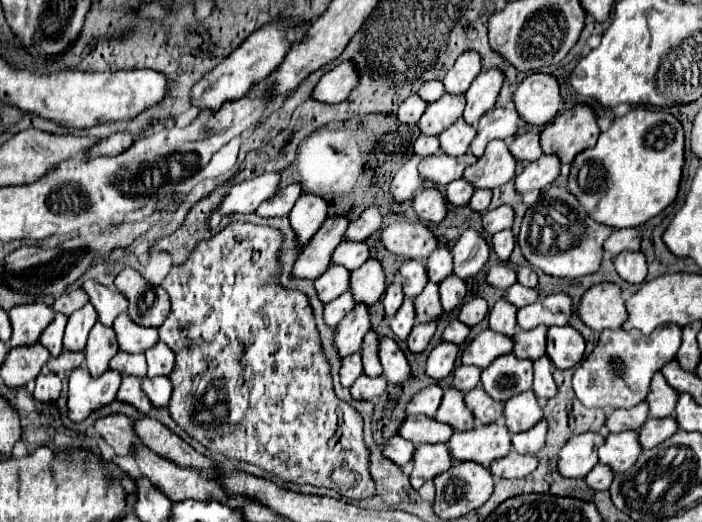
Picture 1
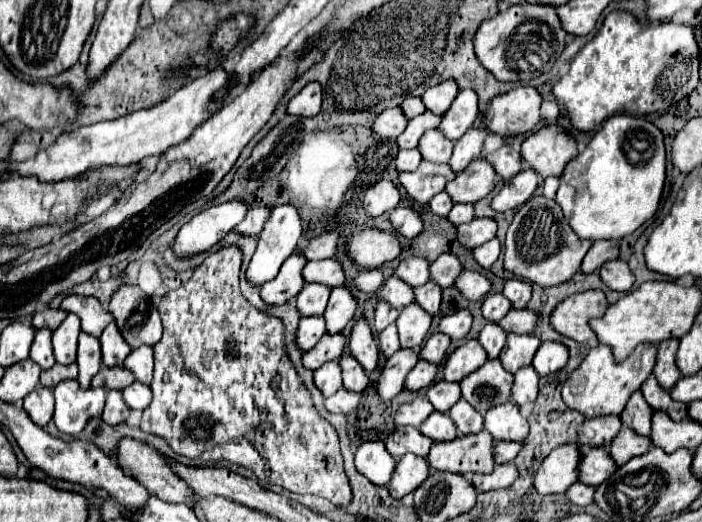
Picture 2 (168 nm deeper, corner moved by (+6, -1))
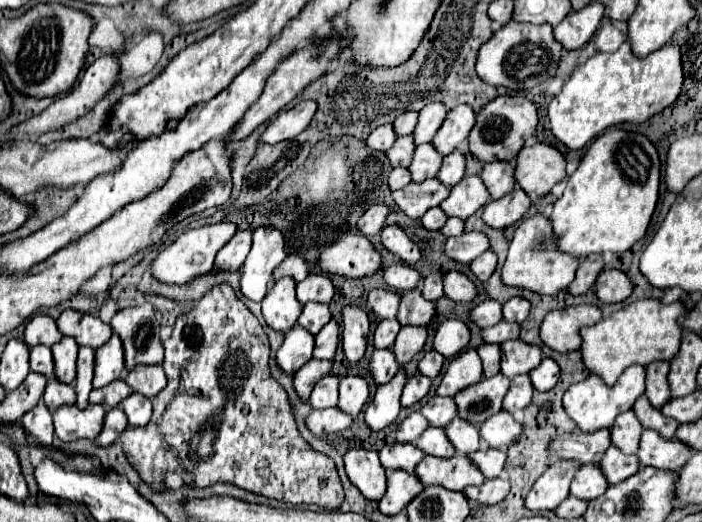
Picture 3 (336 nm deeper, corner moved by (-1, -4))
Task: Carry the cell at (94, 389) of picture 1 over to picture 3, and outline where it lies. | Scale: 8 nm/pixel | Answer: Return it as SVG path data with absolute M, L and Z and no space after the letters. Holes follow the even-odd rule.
M61 405L53 413L55 435L63 441L77 441L81 437L95 439L103 429L103 419L103 405L89 405L87 409L79 409L77 405Z

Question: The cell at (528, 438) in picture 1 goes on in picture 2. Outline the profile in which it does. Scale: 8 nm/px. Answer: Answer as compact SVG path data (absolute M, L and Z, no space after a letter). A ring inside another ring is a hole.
M494 442L494 464L506 464L506 462L512 462L518 452L520 452L522 444L518 442Z

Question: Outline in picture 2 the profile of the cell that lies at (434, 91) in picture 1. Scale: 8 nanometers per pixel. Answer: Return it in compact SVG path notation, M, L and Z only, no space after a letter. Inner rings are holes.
M404 98L402 104L400 104L400 108L402 108L402 114L406 114L408 120L412 120L418 114L424 112L424 104L422 104L420 98Z

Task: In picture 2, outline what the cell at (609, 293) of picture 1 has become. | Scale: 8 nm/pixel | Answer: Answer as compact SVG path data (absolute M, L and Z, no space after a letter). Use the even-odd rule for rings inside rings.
M588 290L566 298L554 308L550 326L566 338L580 344L596 344L596 336L588 326L590 318L600 318L608 308L608 300L602 290Z

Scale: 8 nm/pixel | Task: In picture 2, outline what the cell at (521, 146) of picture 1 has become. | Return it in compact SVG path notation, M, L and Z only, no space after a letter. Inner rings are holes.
M504 144L502 148L498 148L496 152L488 154L486 160L490 160L490 166L496 170L496 174L508 182L510 178L514 178L520 170L522 170L522 158L520 152L514 150L510 144Z

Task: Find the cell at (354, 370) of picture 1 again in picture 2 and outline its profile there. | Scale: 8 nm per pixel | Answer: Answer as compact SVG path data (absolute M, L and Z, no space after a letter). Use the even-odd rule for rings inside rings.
M326 362L318 370L314 370L314 384L322 392L324 398L332 396L336 390L342 388L342 372L338 362Z

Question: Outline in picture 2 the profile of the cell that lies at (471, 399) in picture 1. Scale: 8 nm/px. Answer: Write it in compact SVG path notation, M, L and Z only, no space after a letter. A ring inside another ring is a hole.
M462 398L448 410L448 416L456 424L460 434L478 434L484 426L484 416L478 414L468 402Z

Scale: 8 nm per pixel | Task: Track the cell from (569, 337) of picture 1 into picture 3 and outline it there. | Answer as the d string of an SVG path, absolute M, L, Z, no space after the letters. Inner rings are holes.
M547 357L541 361L541 365L537 369L533 369L529 373L529 377L537 391L549 391L551 387L555 387L555 383L559 379L559 365L557 365L557 361Z

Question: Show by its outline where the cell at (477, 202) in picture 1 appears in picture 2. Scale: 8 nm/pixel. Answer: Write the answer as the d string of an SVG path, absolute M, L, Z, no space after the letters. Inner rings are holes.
M454 204L450 214L448 214L448 220L458 226L458 224L464 224L464 222L470 222L474 218L474 206L472 204Z

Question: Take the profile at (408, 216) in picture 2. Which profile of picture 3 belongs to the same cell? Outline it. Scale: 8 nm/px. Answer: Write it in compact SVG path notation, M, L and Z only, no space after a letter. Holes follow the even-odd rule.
M387 225L387 227L383 227L381 239L383 239L385 249L395 253L405 263L413 265L413 263L419 261L421 249L419 249L419 245L411 237L407 237L407 233L403 231L401 225Z

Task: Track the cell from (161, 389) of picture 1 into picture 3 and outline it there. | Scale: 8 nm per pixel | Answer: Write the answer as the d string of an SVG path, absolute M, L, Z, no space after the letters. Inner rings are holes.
M131 393L125 401L121 401L121 409L125 411L131 427L141 427L147 425L153 407L149 397L143 397L141 393Z

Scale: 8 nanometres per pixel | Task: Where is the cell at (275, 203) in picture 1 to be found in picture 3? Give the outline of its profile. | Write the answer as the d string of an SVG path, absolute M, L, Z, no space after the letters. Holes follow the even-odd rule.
M253 229L237 231L231 237L231 241L227 241L227 245L217 253L215 267L217 269L239 269L245 257L249 255L251 241L253 241Z

